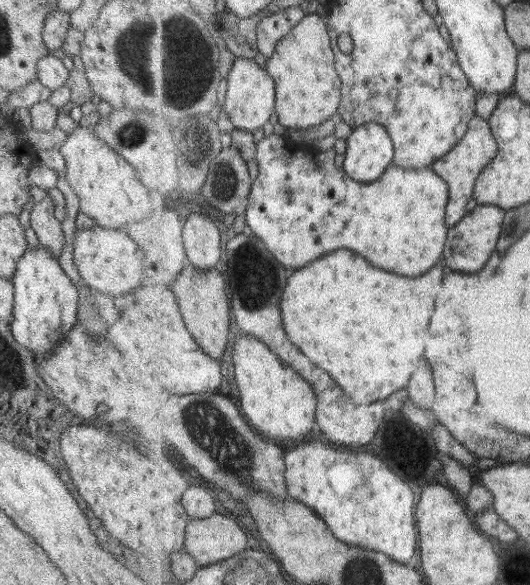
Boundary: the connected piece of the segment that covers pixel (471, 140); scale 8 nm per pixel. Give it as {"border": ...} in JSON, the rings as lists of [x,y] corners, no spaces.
{"border":[[[478,115],[471,122],[471,131],[456,145],[443,159],[438,160],[432,167],[436,173],[444,176],[451,185],[452,202],[449,206],[448,225],[454,227],[462,223],[472,212],[470,206],[477,198],[477,185],[483,172],[503,151],[500,149],[499,140],[496,138],[491,122],[482,115]]]}

